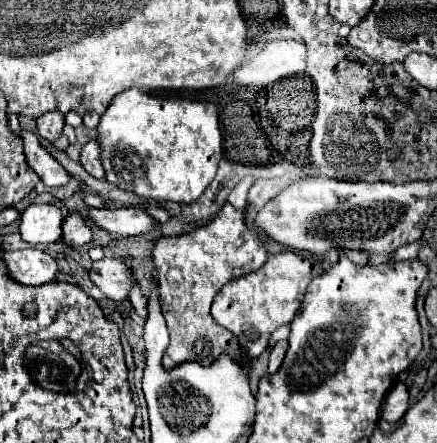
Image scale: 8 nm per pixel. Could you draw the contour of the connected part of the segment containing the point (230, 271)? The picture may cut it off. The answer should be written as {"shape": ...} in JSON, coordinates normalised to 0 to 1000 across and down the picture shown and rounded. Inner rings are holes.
{"shape":[[[515,458],[497,481],[497,494],[478,499],[469,512],[455,512],[437,530],[350,544],[346,585],[359,607],[368,698],[391,756],[391,774],[373,801],[378,833],[400,833],[423,815],[451,815],[474,828],[506,797],[519,797],[524,779],[538,770],[519,743],[487,725],[478,698],[487,670],[515,639],[588,612],[611,589],[611,571],[588,530],[556,530],[556,490],[561,472],[547,476],[529,458]]]}

